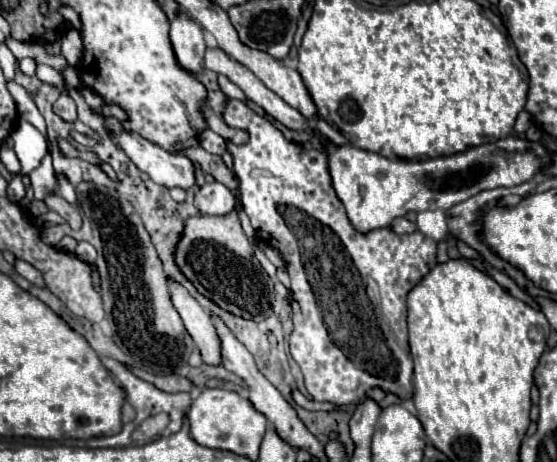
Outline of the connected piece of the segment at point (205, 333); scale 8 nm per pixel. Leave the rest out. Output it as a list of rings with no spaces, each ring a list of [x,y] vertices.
[[[169,280],[171,302],[179,312],[187,332],[195,340],[197,348],[201,350],[205,364],[219,364],[221,362],[221,348],[217,342],[217,334],[213,334],[213,322],[209,314],[201,308],[201,304],[179,284]]]

